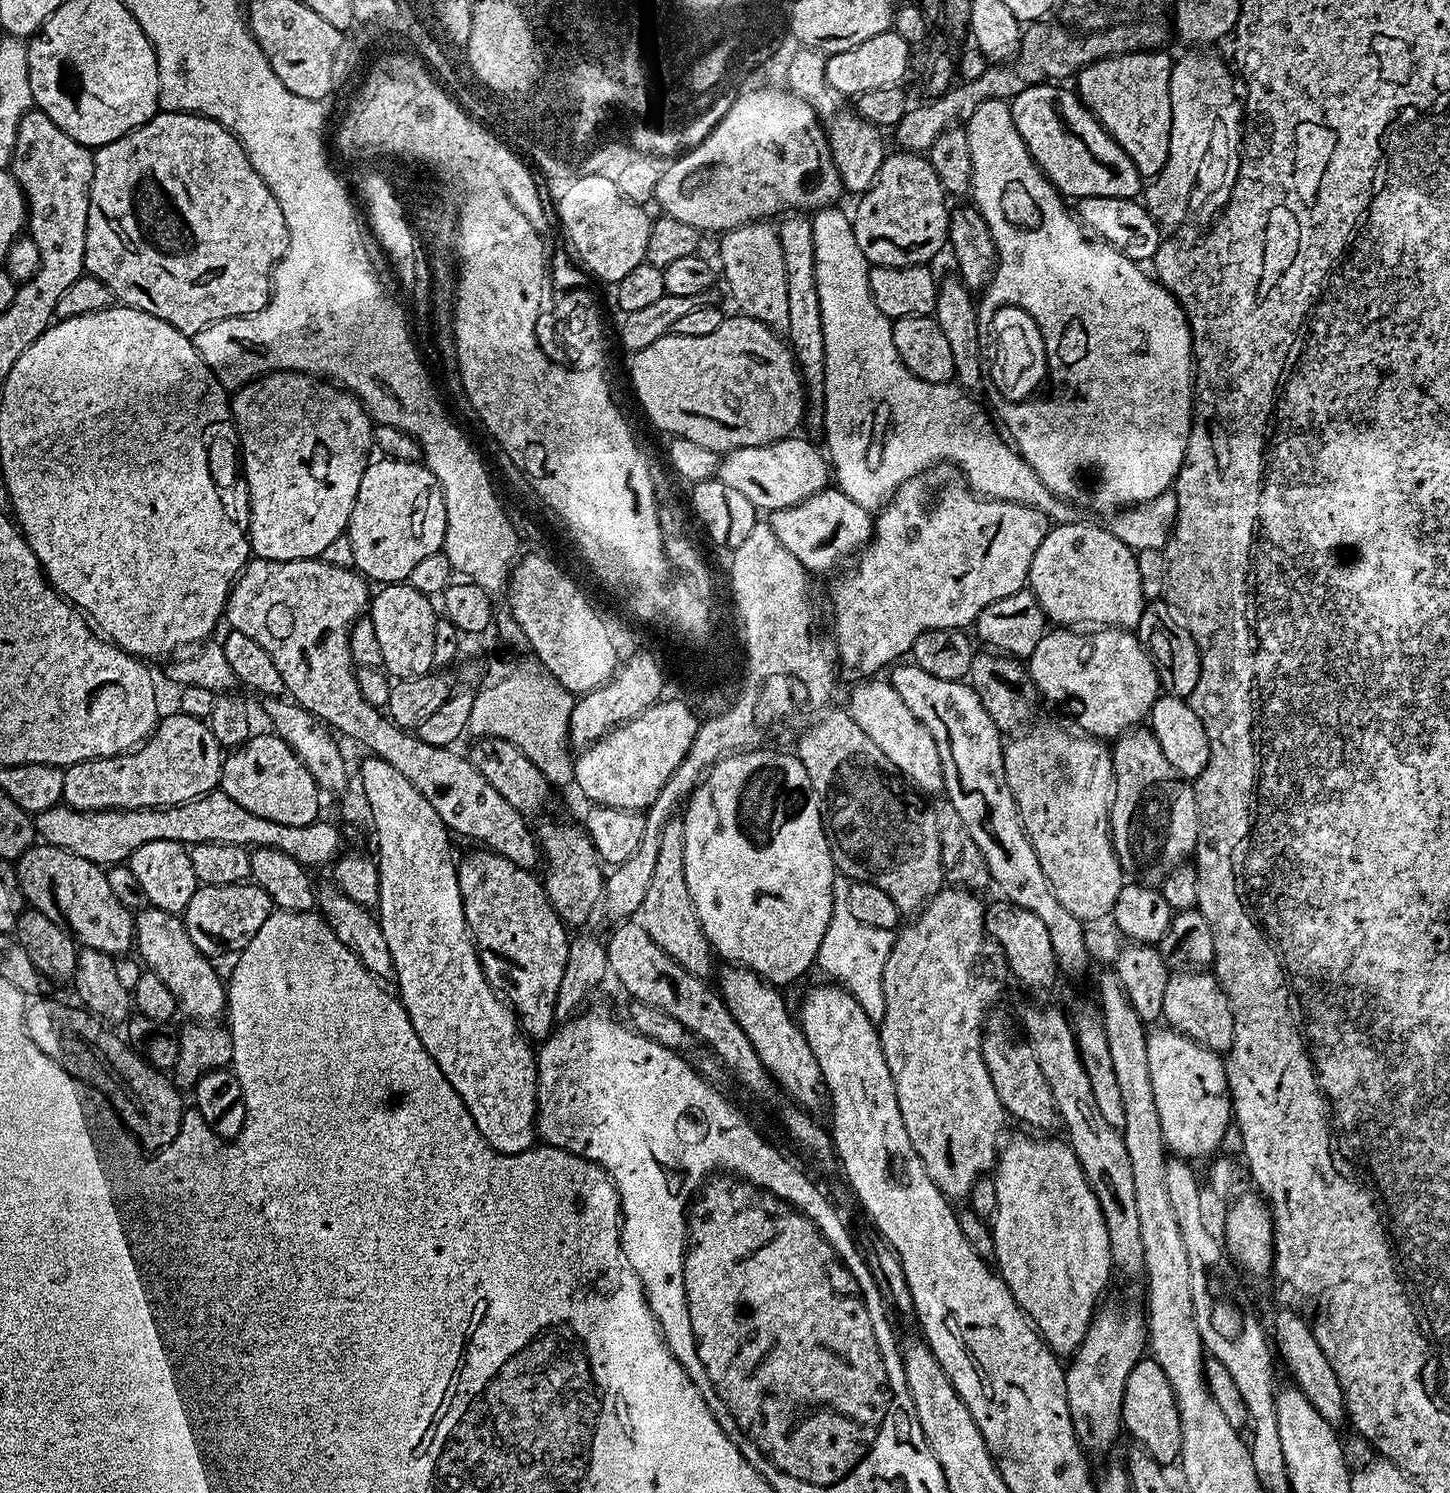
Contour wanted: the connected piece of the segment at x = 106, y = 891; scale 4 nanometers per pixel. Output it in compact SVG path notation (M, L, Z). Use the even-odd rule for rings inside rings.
M36 842L20 855L14 867L25 901L46 914L50 922L67 929L83 947L102 951L113 958L133 947L136 934L133 913L114 898L101 865L66 849Z

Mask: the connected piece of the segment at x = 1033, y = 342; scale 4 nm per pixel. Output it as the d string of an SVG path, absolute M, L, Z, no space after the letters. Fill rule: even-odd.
M1002 307L993 313L991 320L998 332L998 360L993 368L991 365L990 380L993 380L995 389L1002 393L1005 399L1027 399L1035 393L1033 391L1048 374L1041 331L1038 330L1037 323L1018 307Z

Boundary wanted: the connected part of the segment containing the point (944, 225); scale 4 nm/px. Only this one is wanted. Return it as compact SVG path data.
M895 150L896 152L889 151L884 157L882 166L878 170L876 175L876 181L873 182L868 191L863 193L859 197L860 200L856 204L856 212L851 213L852 225L854 226L854 238L858 238L858 246L862 246L862 254L867 258L869 265L872 266L918 266L919 264L928 266L933 262L932 259L939 254L940 251L945 251L946 245L948 244L948 218L950 215L949 205L944 205L944 200L946 201L946 193L942 182L938 178L938 174L934 170L932 163L928 161L927 155L921 154L919 152L910 152L907 150Z

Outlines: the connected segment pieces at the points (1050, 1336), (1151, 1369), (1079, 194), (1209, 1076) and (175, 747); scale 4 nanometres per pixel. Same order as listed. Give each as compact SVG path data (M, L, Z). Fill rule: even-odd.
M1030 1135L1016 1136L1009 1144L1007 1141L999 1149L994 1165L998 1206L990 1227L996 1251L995 1267L1049 1348L1057 1356L1068 1358L1086 1338L1086 1330L1101 1299L1099 1296L1108 1284L1108 1275L1113 1275L1110 1238L1106 1234L1106 1218L1102 1218L1098 1198L1090 1182L1086 1182L1086 1174L1072 1145L1063 1139L1039 1140L1039 1135Z
M1141 1358L1130 1370L1130 1378L1126 1378L1126 1390L1122 1402L1122 1428L1136 1439L1135 1443L1149 1452L1161 1466L1175 1465L1180 1459L1180 1443L1182 1430L1178 1406L1174 1398L1174 1390L1170 1386L1170 1378L1151 1358Z
M1056 82L1029 84L1017 96L1011 97L1012 121L1026 142L1028 153L1044 171L1044 177L1065 198L1136 198L1142 192L1142 177L1134 166L1130 154L1118 146L1118 142L1101 126L1091 110L1080 100L1071 87Z
M1156 1027L1160 1028L1148 1032L1146 1062L1150 1062L1150 1086L1154 1086L1154 1106L1158 1106L1167 1151L1189 1162L1211 1157L1234 1120L1225 1061L1175 1028Z
M179 710L173 711L173 716L163 717L162 724L168 727L168 732L163 730L157 731L148 737L143 744L139 745L131 752L121 752L119 756L107 756L106 758L98 758L97 760L87 760L86 762L78 762L70 764L64 768L64 781L62 782L62 790L64 791L63 803L74 811L78 812L94 812L94 811L110 811L112 809L124 809L126 811L138 810L139 808L168 808L178 804L188 803L200 796L205 796L208 792L215 792L220 787L220 766L222 763L222 747L215 740L214 734L211 732L211 726L207 719L199 720L190 714Z

